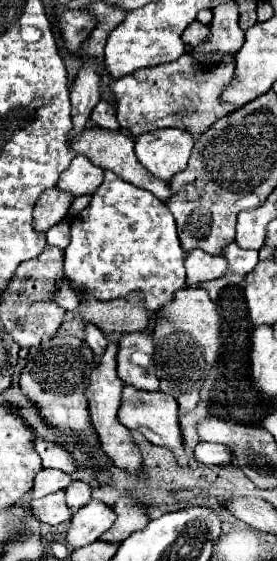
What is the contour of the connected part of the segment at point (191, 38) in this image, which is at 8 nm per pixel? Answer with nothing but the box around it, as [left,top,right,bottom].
[181,22,209,46]

